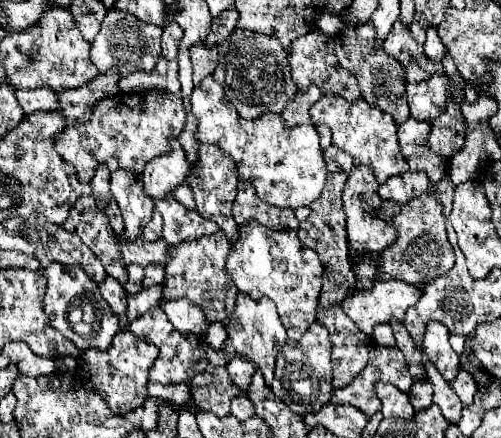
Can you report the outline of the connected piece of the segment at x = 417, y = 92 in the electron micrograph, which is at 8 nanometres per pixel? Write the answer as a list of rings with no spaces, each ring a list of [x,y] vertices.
[[[433,74],[429,80],[423,80],[419,84],[407,84],[405,94],[411,108],[411,116],[415,120],[435,120],[445,112],[449,100],[465,100],[465,88],[451,84],[445,74]]]

